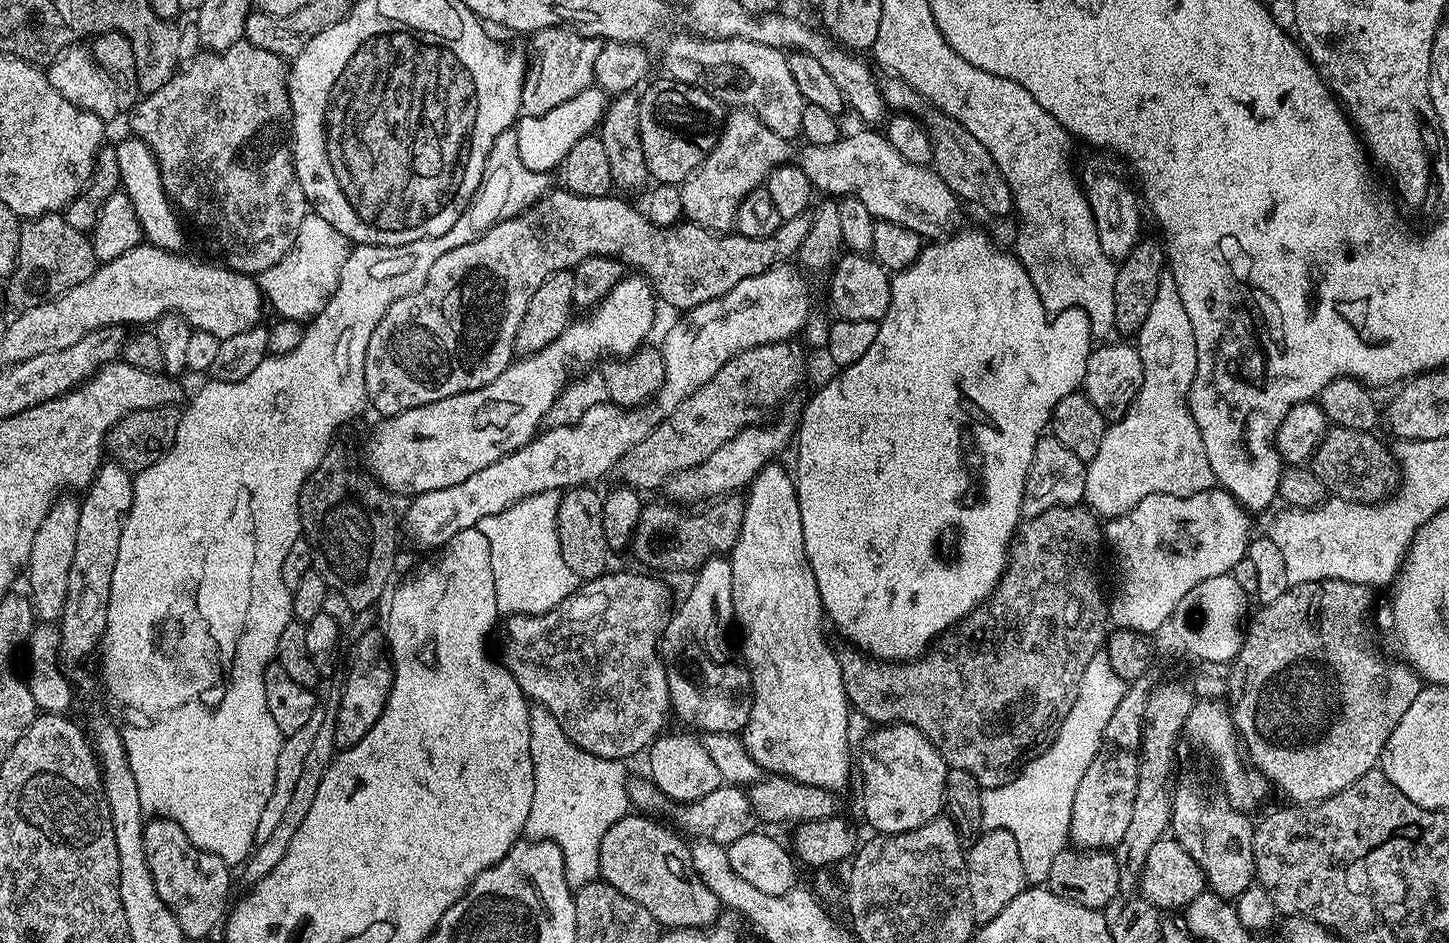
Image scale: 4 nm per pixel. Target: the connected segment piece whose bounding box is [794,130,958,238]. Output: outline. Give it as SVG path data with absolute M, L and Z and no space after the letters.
M864 131L868 132L841 135L830 146L805 143L804 149L794 156L795 163L800 165L812 185L828 184L833 197L859 196L876 220L889 220L898 226L906 226L921 238L943 237L956 220L958 198L950 186L946 186L931 167L906 162L906 158L890 146L883 131Z

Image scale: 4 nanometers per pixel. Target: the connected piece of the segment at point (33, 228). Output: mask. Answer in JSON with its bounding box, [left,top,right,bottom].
[6,215,97,310]

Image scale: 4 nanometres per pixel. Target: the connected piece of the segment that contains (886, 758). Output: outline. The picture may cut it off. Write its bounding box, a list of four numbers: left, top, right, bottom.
[858,724,949,834]

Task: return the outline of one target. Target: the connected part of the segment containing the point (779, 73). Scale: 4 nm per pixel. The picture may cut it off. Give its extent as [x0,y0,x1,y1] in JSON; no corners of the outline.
[660,32,806,142]

